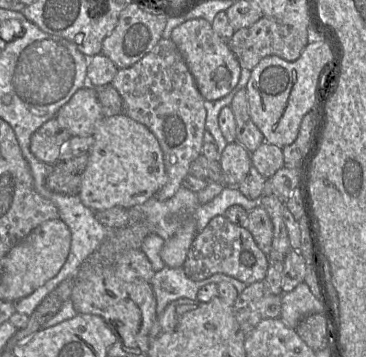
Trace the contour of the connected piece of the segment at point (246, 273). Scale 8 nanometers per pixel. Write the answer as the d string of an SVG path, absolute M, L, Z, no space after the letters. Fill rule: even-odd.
M219 215L212 218L205 229L196 235L183 269L187 277L193 281L201 281L215 274L224 274L250 285L265 279L268 256L259 249L245 227L233 224L223 215Z

